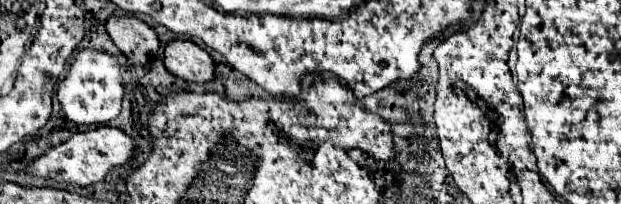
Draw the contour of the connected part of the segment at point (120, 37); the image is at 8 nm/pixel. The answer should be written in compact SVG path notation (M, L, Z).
M109 16L105 28L131 64L145 66L147 58L159 50L155 30L135 16Z

